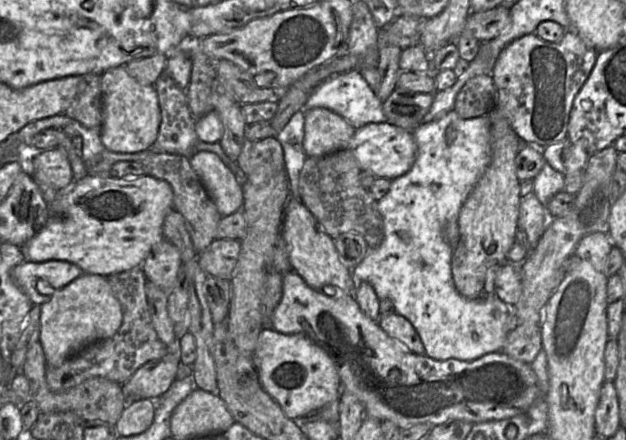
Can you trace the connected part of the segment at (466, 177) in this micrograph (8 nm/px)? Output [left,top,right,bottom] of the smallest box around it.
[354,109,519,360]

